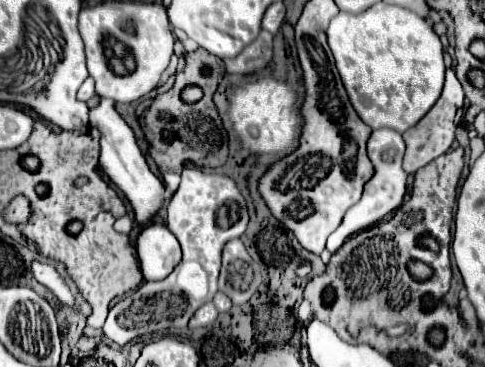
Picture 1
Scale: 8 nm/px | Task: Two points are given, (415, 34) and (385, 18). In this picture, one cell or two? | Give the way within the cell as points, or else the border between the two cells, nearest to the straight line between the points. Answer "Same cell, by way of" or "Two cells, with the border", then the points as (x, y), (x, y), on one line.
Same cell, by way of (389, 20)

